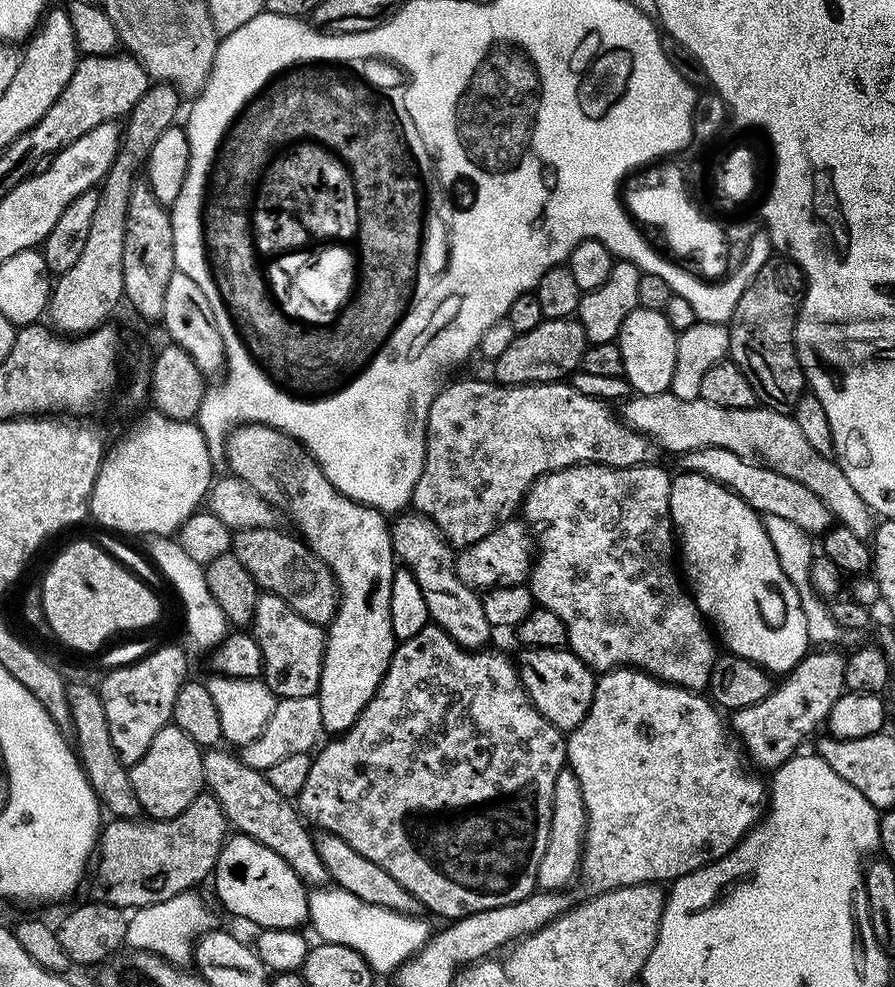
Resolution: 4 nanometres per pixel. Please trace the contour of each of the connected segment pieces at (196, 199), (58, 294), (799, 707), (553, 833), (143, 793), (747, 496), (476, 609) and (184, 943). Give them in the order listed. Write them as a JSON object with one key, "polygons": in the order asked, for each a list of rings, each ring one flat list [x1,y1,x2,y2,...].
{"polygons":[[[188,136,190,158,188,159,188,173,182,182,182,190,178,194,175,204,171,205,170,215,173,226,173,254,175,271,187,274,197,286,210,298,210,310,214,310,217,324,224,326,229,323,228,307,224,305,222,294,218,290,216,280,212,276,212,269,208,262,208,254,204,247,204,201,206,199,206,185,210,180,210,173,214,163,214,144,205,136]],[[153,83,138,98,131,112,126,117,126,127,122,132,121,153,116,156,112,169,104,177,98,188,98,210,94,210,94,218,90,221,90,234,86,234,86,246,82,246,82,254,78,262,70,266,70,270,59,273,52,285,46,309,47,319,51,327,69,337,92,332,109,319,108,315,125,299,124,275,122,274,123,239,126,238,126,220,128,198,131,196,136,167,143,165,148,159,148,151,158,142,162,130,173,127,177,123,176,115,180,112,182,97,170,84]],[[824,650,820,653,821,662,828,664,828,672,816,673,815,655,809,654,781,679,784,680,781,684,779,681,773,687,772,693,765,700,749,708,739,709,733,715,736,717,730,720,731,727,733,724,740,735,739,743,747,759,757,769,775,770,783,766,791,756,801,751,800,743,815,730,816,720,827,721,832,708,831,688,844,688,845,657,838,650]],[[565,766,554,782,550,834,544,841,542,862,538,862,535,883,543,891,558,892,567,889,568,883,577,879,580,871,580,855,584,852,584,830,588,826,586,806,582,802,582,790,571,768]],[[169,723,150,742,150,750,129,767,130,782,138,798,143,815,154,820,168,820,181,814,200,793,205,791,203,778,204,752,183,730]],[[699,448,696,452,683,453,683,467,689,472,702,474,707,480,713,480,731,488,761,517,786,519,809,534,824,534,833,527,834,517,832,511,826,506,822,498,814,494,802,482,794,482,794,478,786,478,786,474,778,474,774,470,764,468,760,464,752,464,749,460,738,458,738,454,730,454,730,450,721,448]],[[404,512,396,519,398,520,396,522,394,520,391,525,392,549,397,557,401,558,401,561,407,566,408,570,415,574,415,580,418,582,419,588,422,589,423,596,426,598,429,619,439,625,440,628,446,630,464,648,478,650,487,645,484,643,492,635,492,629,486,619,483,597,475,589,466,586,460,580,456,572,455,551,445,539,444,533,428,516,423,516,417,512]],[[191,890,164,902,135,909,127,922,125,943,133,951,154,953,176,967,187,967,193,961,194,939,217,927,218,922,205,902]]]}

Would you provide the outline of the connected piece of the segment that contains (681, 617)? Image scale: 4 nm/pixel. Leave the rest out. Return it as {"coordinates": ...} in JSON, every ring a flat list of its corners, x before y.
{"coordinates":[[651,463,639,464,633,468,607,468,604,464,575,464,572,468,563,468,557,472,548,472,545,476,539,476,524,495,522,505,523,519,533,529,541,528,540,540,538,536,538,555,535,557,530,573,532,598,539,607,554,610,554,614,558,614,558,618,564,620,568,628,567,647,578,658,582,658,582,662,586,662,586,666,593,672,603,674,611,668,625,666,639,668,642,672,657,676,659,680,665,680,667,684,677,684,679,688,686,688,690,692,700,694,711,685,712,674,716,671,718,644,678,571,678,560,674,555,678,544,674,539,670,514,670,490,673,477,667,476,662,469,656,467,660,466]]}

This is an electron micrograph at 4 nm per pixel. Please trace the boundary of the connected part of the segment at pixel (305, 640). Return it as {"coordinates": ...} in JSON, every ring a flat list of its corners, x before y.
{"coordinates":[[264,592,255,608,252,635,261,650,262,678,272,693,279,699,317,695,327,644,327,633,321,625,306,621,286,601]]}

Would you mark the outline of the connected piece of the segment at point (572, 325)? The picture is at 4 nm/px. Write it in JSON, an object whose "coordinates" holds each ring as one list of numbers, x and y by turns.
{"coordinates":[[579,319,546,320,534,330,519,333,494,361,494,379,497,384,555,384,564,382,579,369,589,343,586,330,582,330]]}

